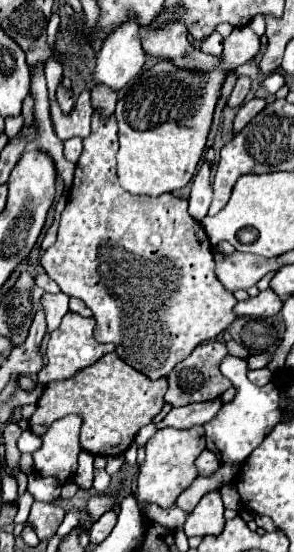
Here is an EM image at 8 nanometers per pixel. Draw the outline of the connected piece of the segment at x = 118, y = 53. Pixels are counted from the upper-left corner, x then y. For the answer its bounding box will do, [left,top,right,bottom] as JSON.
[94,17,146,91]

